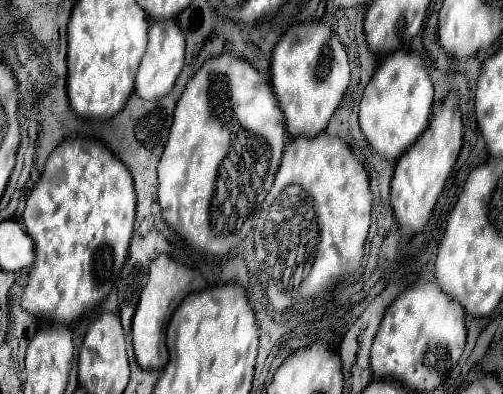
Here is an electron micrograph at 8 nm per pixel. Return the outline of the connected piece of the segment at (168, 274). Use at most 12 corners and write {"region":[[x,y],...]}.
{"region":[[167,255],[151,263],[133,315],[143,369],[163,369],[165,325],[193,269]]}

